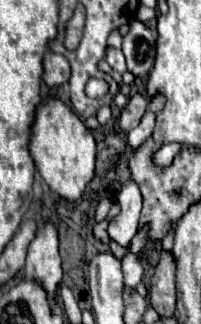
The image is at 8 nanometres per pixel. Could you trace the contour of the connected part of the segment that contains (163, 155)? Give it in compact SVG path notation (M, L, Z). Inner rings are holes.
M168 143L168 145L160 147L160 149L158 149L158 153L156 153L156 163L166 167L168 163L172 163L174 155L176 155L180 149L182 149L182 145L180 145L180 143Z

